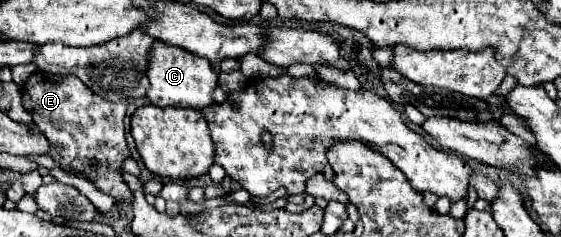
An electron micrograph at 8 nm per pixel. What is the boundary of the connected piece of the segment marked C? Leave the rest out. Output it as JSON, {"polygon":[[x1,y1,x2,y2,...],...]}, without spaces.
{"polygon":[[154,42,150,50,150,62,146,68,146,76,150,80,150,88,146,90,148,100,154,106,180,106,180,108,196,108,212,104,212,92,218,86,218,76,206,58,190,54,178,46,170,46,164,42]]}

